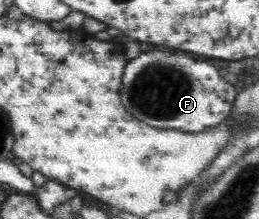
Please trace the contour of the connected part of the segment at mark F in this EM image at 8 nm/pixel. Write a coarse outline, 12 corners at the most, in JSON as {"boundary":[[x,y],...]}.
{"boundary":[[147,51],[122,73],[122,104],[159,131],[198,133],[236,88],[208,63]]}

